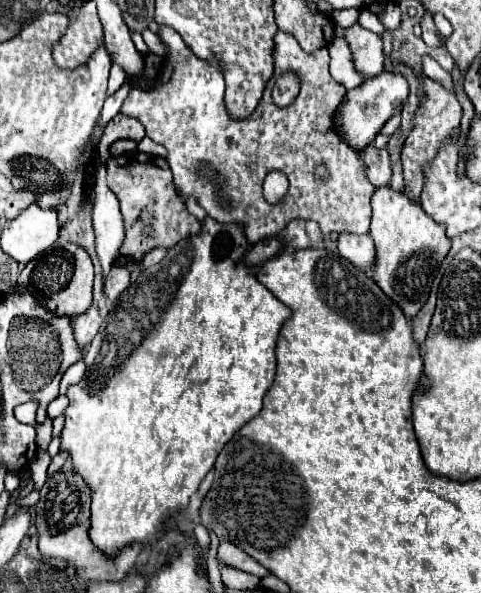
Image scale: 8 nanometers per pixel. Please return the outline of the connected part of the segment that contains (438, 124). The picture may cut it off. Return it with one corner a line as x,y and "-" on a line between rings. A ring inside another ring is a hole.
426,75
422,77
422,83
424,83
424,89
426,89
426,95
424,95
422,105
416,111
414,129
408,135
408,139
404,143
404,149
402,149
402,167
404,167
404,181
406,181
404,191
410,193
410,197
416,197
416,199
420,197
420,191
424,187
422,165
436,155
438,147
460,125
460,119
462,119
462,105
458,103
458,99
456,99
456,95
452,91
446,91
440,83
428,79

